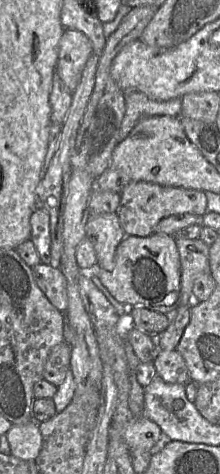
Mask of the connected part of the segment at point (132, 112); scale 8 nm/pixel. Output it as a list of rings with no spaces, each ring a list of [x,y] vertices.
[[[126,91],[125,114],[118,134],[118,141],[125,139],[136,123],[146,116],[172,116],[180,118],[181,98],[158,101],[137,91]]]

